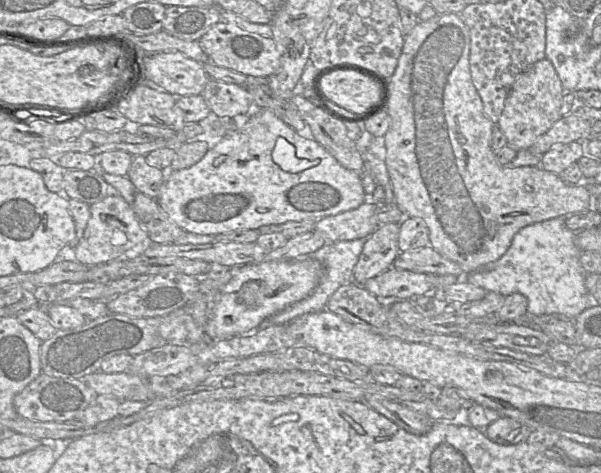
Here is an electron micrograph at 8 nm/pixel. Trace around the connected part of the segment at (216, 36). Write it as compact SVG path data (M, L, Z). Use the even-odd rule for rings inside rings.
M220 21L214 24L200 38L199 43L210 62L246 76L268 78L275 74L280 66L280 53L273 38L248 32L233 23Z

